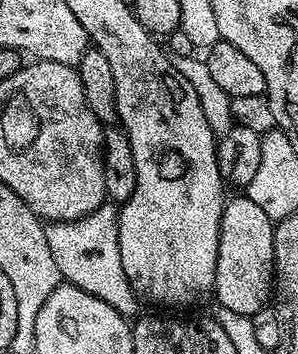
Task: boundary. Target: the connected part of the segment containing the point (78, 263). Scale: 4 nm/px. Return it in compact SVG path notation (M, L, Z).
M105 202L79 220L56 220L45 227L45 238L49 242L49 250L53 250L53 262L57 262L60 277L66 283L85 290L85 294L93 294L93 298L109 302L113 310L131 318L140 311L141 300L136 296L133 286L129 286L129 278L125 278L125 270L121 267L118 233L119 213L111 202Z

